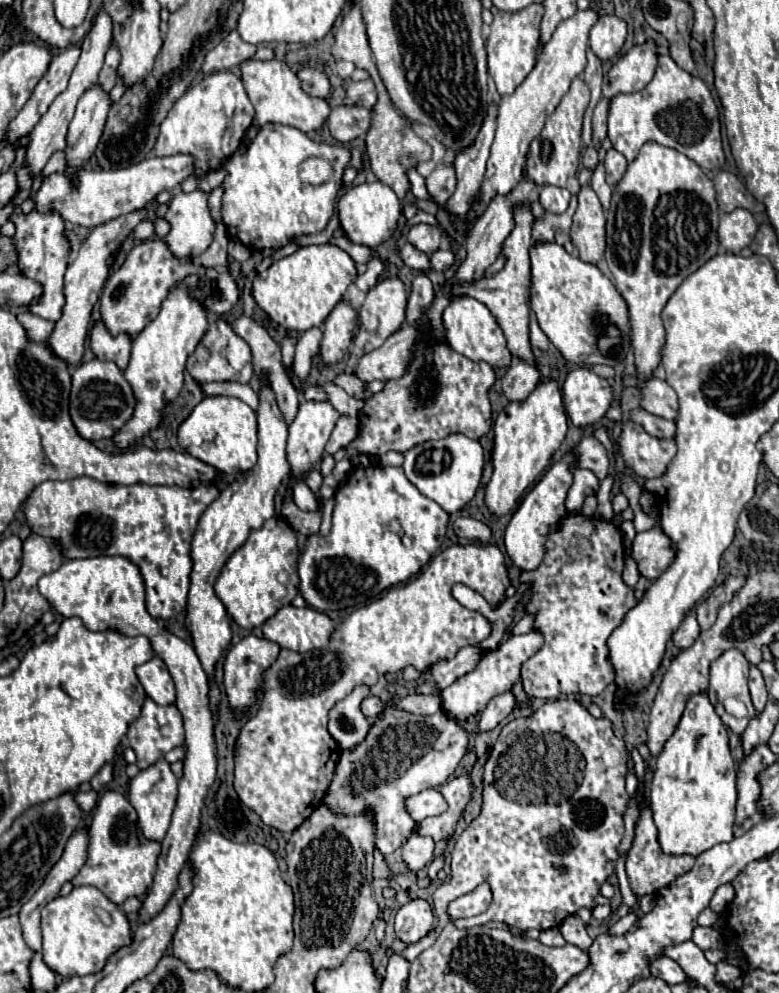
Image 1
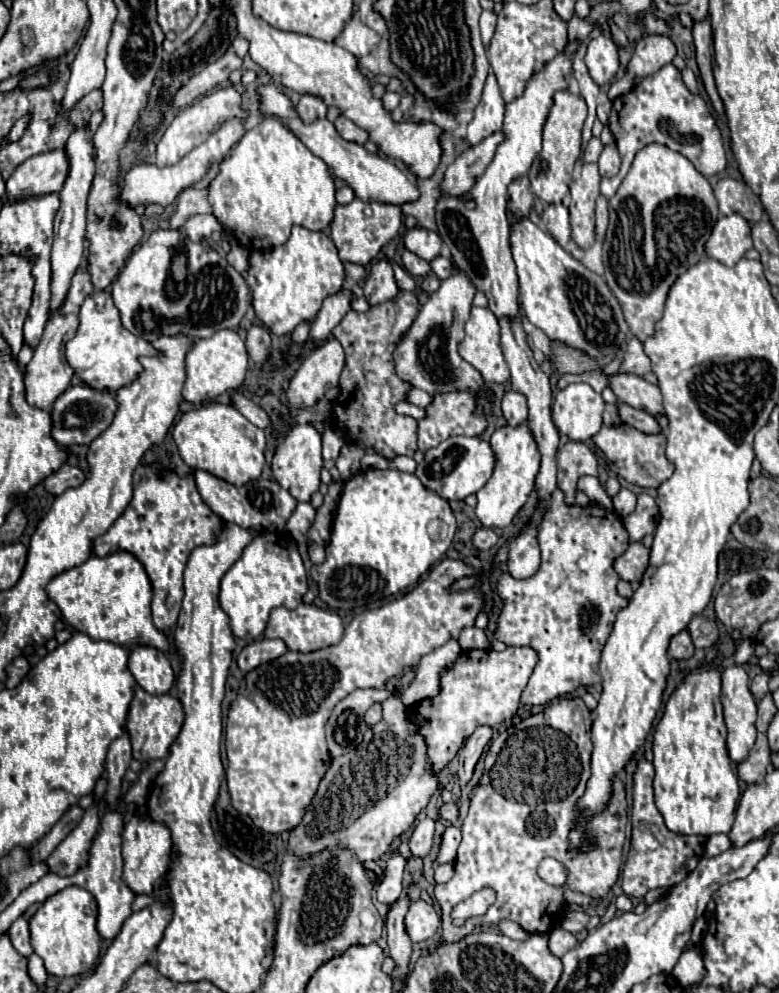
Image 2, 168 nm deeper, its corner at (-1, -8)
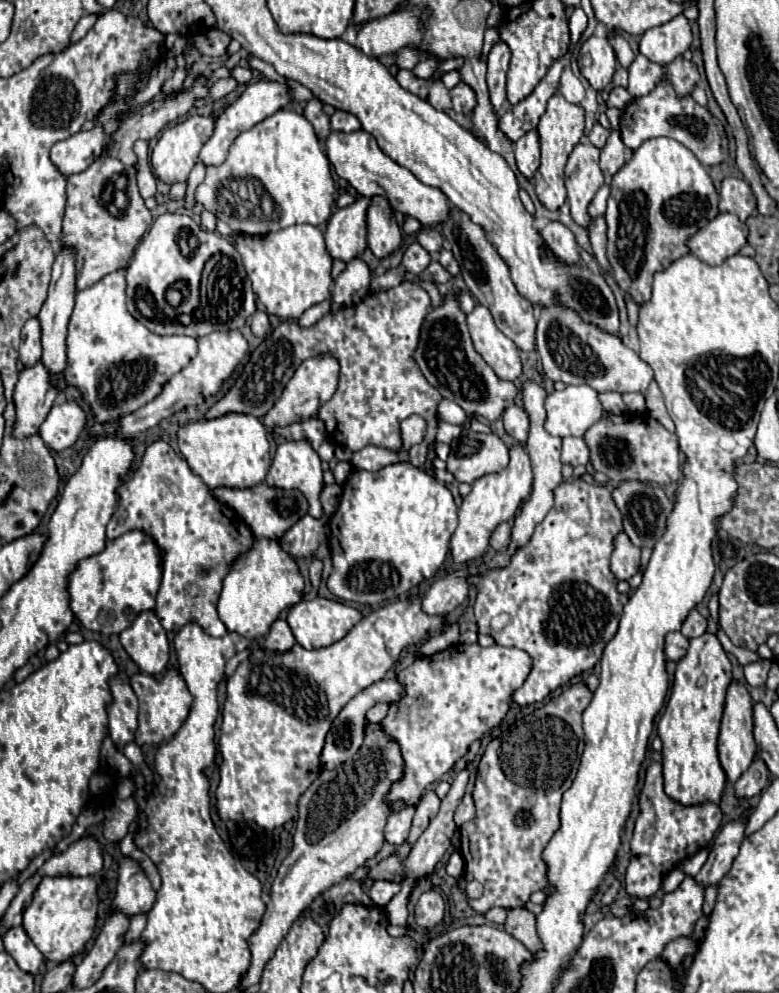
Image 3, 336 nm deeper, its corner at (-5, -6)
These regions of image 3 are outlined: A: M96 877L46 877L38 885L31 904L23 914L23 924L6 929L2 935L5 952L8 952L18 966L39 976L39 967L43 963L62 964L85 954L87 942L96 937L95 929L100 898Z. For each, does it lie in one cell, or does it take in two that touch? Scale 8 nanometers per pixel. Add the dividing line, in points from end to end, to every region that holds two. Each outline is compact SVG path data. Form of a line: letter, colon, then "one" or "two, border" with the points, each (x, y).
A: two, border (21, 924), (25, 933), (43, 955), (46, 962)

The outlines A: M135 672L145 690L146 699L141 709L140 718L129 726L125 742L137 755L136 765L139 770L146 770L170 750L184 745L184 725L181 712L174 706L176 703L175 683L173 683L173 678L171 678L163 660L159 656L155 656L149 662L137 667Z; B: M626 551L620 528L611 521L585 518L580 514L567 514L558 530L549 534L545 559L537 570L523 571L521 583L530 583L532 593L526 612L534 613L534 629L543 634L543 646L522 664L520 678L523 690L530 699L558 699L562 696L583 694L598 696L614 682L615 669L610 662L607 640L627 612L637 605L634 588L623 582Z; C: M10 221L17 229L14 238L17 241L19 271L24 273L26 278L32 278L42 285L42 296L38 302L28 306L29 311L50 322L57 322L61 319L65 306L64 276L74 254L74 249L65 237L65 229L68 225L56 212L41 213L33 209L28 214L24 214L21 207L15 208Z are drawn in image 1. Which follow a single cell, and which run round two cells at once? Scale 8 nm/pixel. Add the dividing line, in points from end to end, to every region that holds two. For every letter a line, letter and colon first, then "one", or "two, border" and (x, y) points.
A: two, border (146, 697), (150, 697), (160, 705), (173, 705)
B: one
C: one

